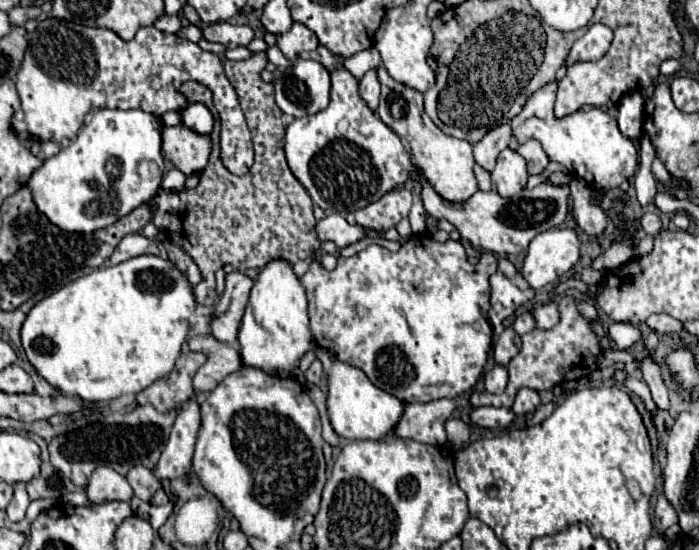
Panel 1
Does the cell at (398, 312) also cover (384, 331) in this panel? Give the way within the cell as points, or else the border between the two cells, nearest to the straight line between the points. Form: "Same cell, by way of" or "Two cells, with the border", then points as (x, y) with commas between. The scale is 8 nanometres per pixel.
Same cell, by way of (393, 323)

